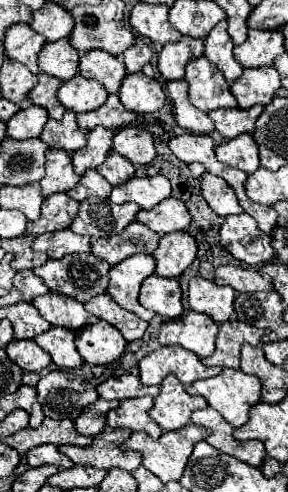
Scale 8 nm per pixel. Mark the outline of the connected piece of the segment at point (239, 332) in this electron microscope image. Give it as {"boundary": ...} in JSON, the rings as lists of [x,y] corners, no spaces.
{"boundary":[[[229,320],[223,322],[219,326],[219,334],[217,334],[217,344],[215,344],[215,352],[207,358],[203,358],[205,366],[221,366],[221,368],[239,368],[239,352],[243,342],[251,342],[257,340],[257,344],[261,342],[265,330],[259,330],[251,324],[243,324],[239,320]]]}

